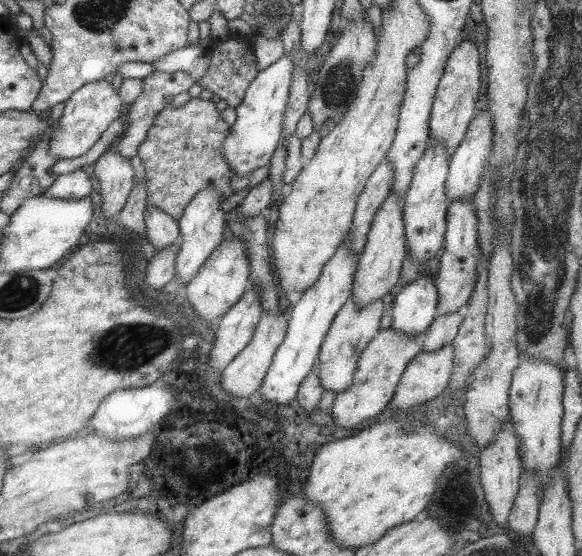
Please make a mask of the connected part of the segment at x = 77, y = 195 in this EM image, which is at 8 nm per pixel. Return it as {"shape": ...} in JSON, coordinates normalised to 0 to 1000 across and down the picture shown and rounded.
{"shape":[[[136,302],[120,311],[98,315],[86,336],[70,351],[89,358],[141,358],[155,353],[158,344],[158,326]]]}

